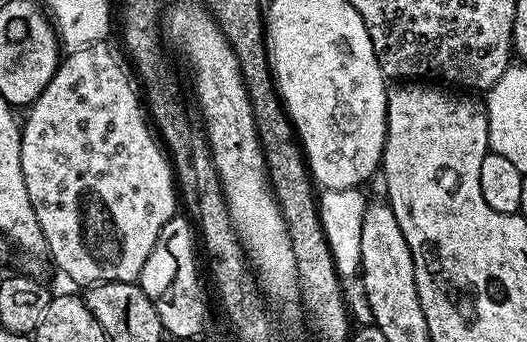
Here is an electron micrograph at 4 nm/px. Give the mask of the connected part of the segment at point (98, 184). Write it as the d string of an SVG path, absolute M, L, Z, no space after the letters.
M109 40L97 41L83 49L75 49L69 55L61 58L58 70L52 75L48 87L29 106L30 113L24 117L22 130L22 170L24 183L28 187L28 199L32 203L32 211L36 211L36 219L44 231L44 239L49 256L54 256L58 269L67 273L76 284L81 287L98 285L101 281L132 281L137 282L142 276L142 268L164 227L176 215L180 205L179 194L176 192L175 175L171 159L164 152L147 114L144 112L143 102L140 100L139 90L134 90L134 81L130 78L131 66L128 57L121 48L113 49Z

